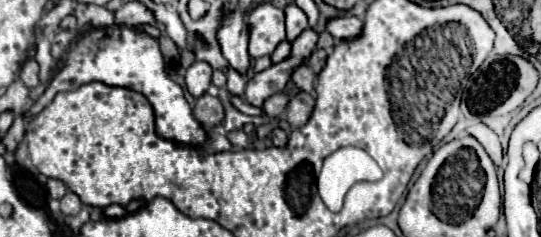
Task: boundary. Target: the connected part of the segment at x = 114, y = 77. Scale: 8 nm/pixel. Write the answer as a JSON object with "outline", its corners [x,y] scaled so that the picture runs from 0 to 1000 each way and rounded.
{"outline":[[[203,105],[203,114],[152,139],[129,190],[129,207],[111,249],[111,266],[96,283],[92,359],[85,367],[81,401],[44,468],[44,511],[55,511],[63,485],[70,485],[100,418],[104,392],[133,384],[170,342],[185,342],[207,367],[233,367],[233,376],[248,376],[262,392],[285,460],[288,561],[299,586],[351,612],[351,620],[377,620],[384,603],[384,553],[359,502],[336,367],[322,350],[307,308],[307,274],[292,198],[292,165],[237,105]]]}

